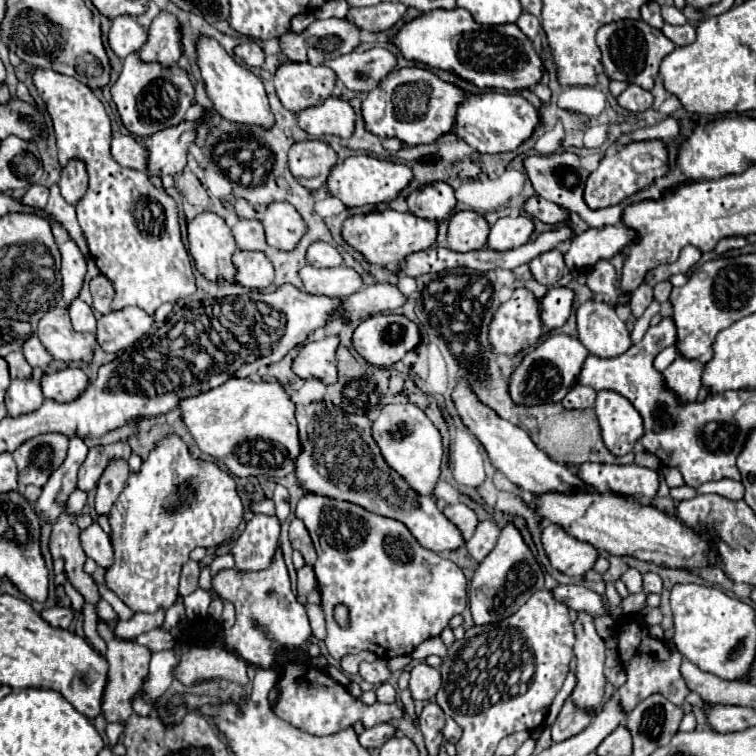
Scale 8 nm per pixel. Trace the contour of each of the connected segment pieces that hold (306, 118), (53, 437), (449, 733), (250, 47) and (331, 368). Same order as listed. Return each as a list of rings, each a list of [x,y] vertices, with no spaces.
[[[337,96],[327,98],[319,106],[305,108],[295,114],[297,126],[311,136],[333,134],[339,138],[349,138],[355,128],[355,112],[347,100]]]
[[[39,434],[21,444],[13,452],[19,470],[19,482],[43,486],[49,476],[63,464],[67,446],[69,438],[63,434]]]
[[[447,718],[447,724],[445,724],[445,728],[443,728],[443,736],[445,736],[445,740],[457,744],[459,738],[461,738],[461,732],[463,732],[463,730],[457,726],[457,722],[455,722],[453,718]]]
[[[245,42],[235,48],[235,56],[239,56],[247,66],[261,66],[265,62],[265,54],[257,42]]]
[[[327,336],[319,342],[307,342],[301,346],[293,360],[293,372],[303,380],[321,380],[323,384],[337,382],[335,350],[339,346],[337,336]]]

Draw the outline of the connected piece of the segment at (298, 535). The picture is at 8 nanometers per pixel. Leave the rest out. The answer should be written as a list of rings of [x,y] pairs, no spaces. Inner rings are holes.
[[[299,518],[291,520],[289,540],[291,540],[293,550],[299,550],[299,552],[303,554],[305,564],[307,564],[307,566],[313,566],[313,564],[315,564],[315,558],[317,558],[317,556],[315,556],[315,548],[313,548],[313,544],[311,544],[311,538],[309,538],[309,532],[307,532],[305,524],[303,524]]]

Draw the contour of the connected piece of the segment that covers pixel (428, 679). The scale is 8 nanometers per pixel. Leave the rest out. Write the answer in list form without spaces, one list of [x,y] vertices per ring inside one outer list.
[[[425,662],[415,664],[411,670],[411,680],[409,680],[409,692],[413,700],[433,700],[437,690],[441,688],[441,674],[439,670],[427,666]]]

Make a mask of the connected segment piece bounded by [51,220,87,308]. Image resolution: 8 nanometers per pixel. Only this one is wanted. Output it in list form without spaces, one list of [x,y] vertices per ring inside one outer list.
[[[53,222],[53,234],[55,234],[55,240],[59,244],[59,250],[61,250],[61,276],[63,276],[63,300],[65,300],[65,308],[71,306],[73,298],[79,296],[83,284],[85,284],[85,274],[87,274],[87,264],[85,264],[85,258],[83,254],[79,252],[77,244],[69,238],[69,234],[57,224]]]

